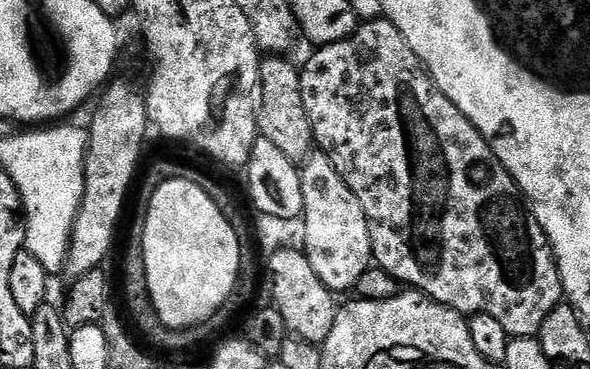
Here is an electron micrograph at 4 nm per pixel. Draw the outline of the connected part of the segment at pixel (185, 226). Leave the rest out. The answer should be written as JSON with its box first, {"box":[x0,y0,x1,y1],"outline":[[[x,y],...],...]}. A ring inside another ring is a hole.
{"box":[143,178,241,330],"outline":[[[185,178],[163,183],[147,199],[147,206],[149,211],[143,223],[143,252],[155,312],[159,312],[159,320],[163,320],[163,324],[171,330],[200,327],[234,297],[237,279],[241,277],[241,249],[233,223],[223,216],[200,181],[189,182]]]}

